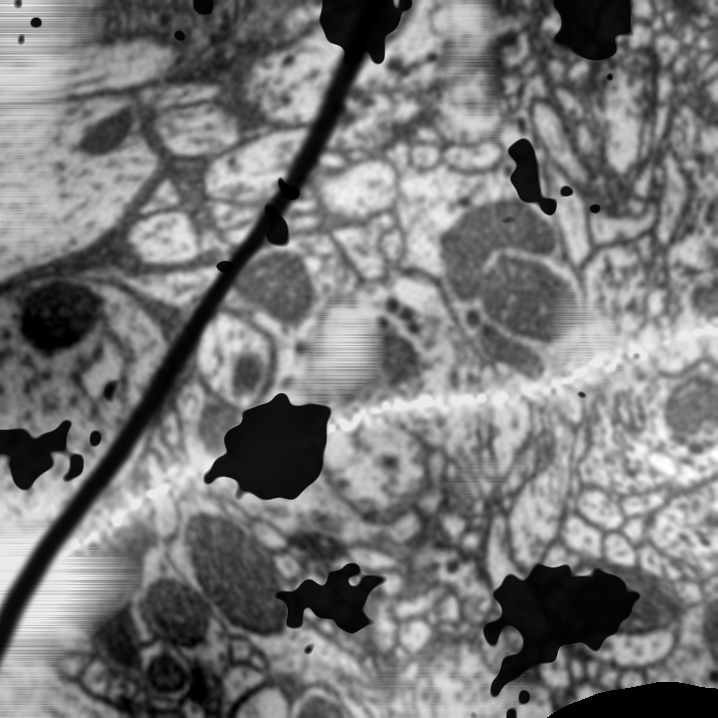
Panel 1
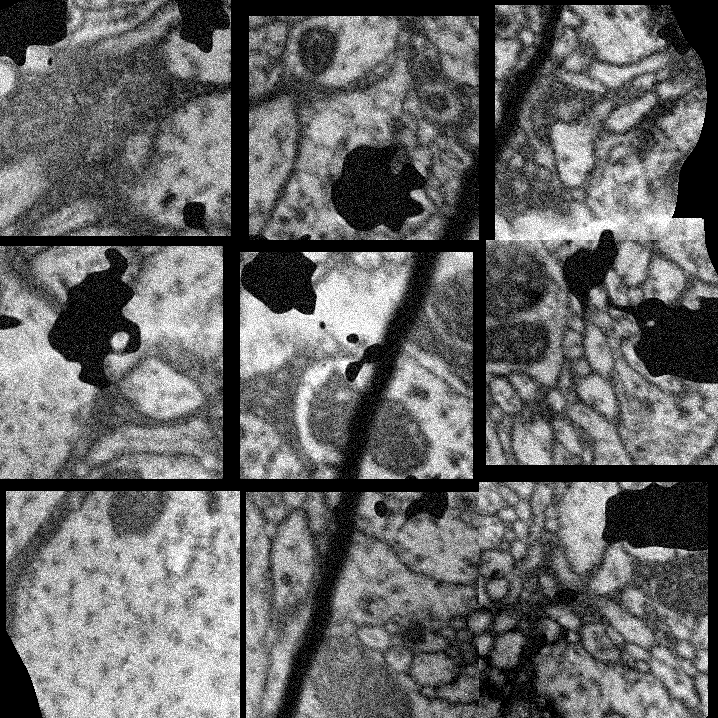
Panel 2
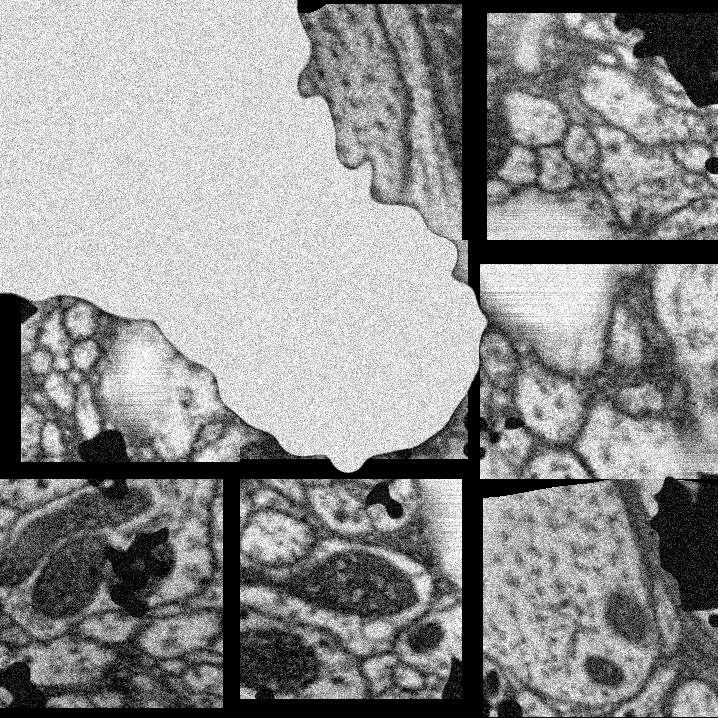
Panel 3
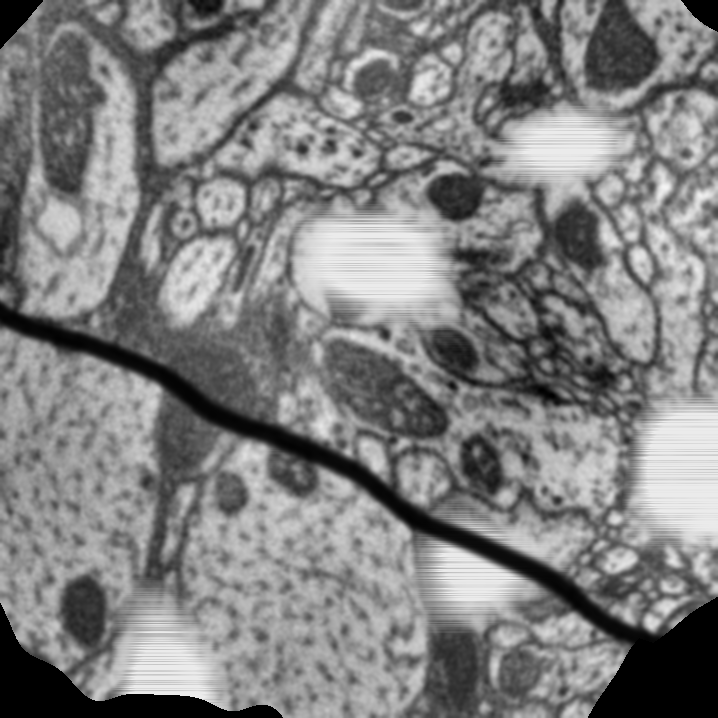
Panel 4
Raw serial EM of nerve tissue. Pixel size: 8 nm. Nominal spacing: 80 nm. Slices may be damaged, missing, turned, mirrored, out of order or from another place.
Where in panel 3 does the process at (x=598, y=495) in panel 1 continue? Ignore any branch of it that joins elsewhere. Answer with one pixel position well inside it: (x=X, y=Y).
(x=582, y=150)

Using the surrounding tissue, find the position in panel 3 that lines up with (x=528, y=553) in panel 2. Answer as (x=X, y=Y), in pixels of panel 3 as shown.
(x=591, y=17)

